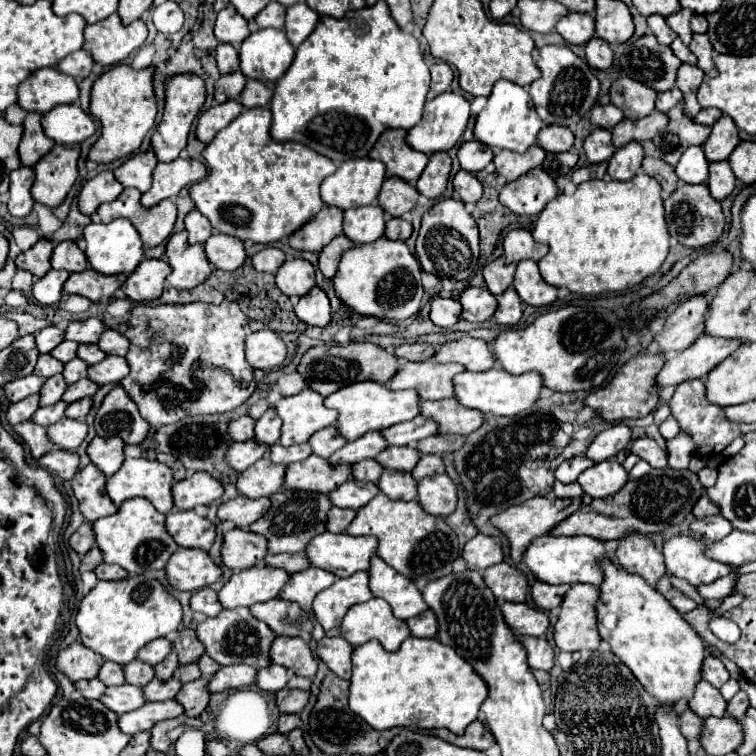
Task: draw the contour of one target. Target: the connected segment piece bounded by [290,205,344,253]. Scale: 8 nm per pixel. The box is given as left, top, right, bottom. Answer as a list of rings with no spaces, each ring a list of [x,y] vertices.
[[[322,207],[318,215],[314,215],[304,227],[290,235],[290,245],[300,251],[318,253],[326,247],[334,237],[342,235],[342,209]]]

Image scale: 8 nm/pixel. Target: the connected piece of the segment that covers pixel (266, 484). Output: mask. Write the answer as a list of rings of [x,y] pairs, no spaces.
[[[266,453],[260,461],[256,461],[252,467],[248,467],[244,473],[238,475],[236,487],[242,495],[250,499],[268,497],[284,487],[284,475],[286,467],[272,463],[270,455]]]

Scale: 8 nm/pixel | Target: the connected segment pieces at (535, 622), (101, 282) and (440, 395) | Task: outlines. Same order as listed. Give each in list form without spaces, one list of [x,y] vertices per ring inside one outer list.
[[[502,603],[502,613],[504,613],[506,623],[518,635],[544,637],[546,629],[550,627],[548,615],[526,603]]]
[[[94,269],[72,273],[64,283],[64,293],[76,293],[90,301],[108,301],[126,281],[126,275],[98,275]]]
[[[422,361],[422,363],[404,363],[400,371],[388,383],[390,389],[418,389],[420,399],[438,401],[454,397],[452,379],[454,375],[466,371],[458,363],[436,363],[436,361]]]

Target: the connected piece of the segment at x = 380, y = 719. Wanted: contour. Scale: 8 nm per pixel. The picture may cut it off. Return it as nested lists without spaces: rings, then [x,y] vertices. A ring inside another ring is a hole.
[[[408,637],[398,651],[384,651],[380,643],[368,641],[352,653],[350,709],[374,729],[444,727],[456,735],[478,719],[480,705],[488,697],[488,685],[452,647],[438,639]]]

